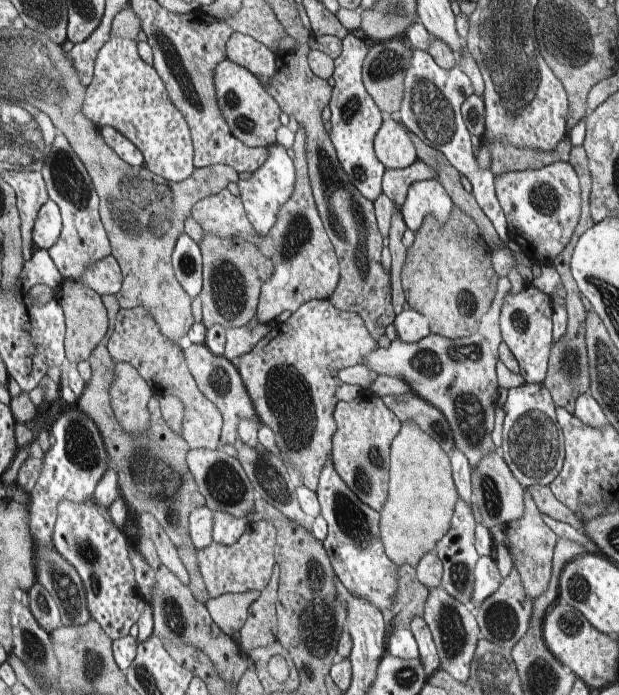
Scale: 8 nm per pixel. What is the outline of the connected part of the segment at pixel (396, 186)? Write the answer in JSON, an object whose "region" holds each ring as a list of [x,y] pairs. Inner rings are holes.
{"region":[[[418,158],[406,168],[388,170],[381,186],[384,188],[385,195],[400,208],[414,183],[436,178],[438,178],[437,171]]]}

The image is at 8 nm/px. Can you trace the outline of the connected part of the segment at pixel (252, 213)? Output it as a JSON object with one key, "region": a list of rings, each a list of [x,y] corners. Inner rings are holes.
{"region":[[[280,144],[268,148],[269,157],[260,169],[253,172],[251,180],[237,180],[243,207],[252,226],[261,237],[268,235],[269,230],[276,224],[278,213],[284,208],[285,202],[293,196],[297,184],[297,172],[294,172],[295,164],[292,164],[292,158],[286,154],[286,149]]]}

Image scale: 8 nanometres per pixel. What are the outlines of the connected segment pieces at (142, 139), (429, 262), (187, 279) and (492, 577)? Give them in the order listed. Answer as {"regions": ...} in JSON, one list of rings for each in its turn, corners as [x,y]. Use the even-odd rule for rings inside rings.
{"regions":[[[[110,37],[98,53],[93,81],[86,87],[85,117],[98,128],[109,126],[121,131],[145,157],[145,166],[172,182],[192,176],[194,149],[191,132],[177,106],[169,97],[165,81],[141,57],[138,42]]],[[[453,206],[446,222],[440,223],[435,216],[424,219],[422,226],[414,233],[414,242],[407,248],[401,281],[408,304],[416,312],[424,315],[430,322],[432,333],[443,334],[451,339],[474,334],[479,327],[480,318],[488,312],[494,294],[498,274],[490,262],[489,243],[482,240],[477,222],[460,208]]],[[[186,232],[178,237],[176,248],[173,250],[173,269],[182,288],[195,299],[202,288],[202,256],[201,247]]],[[[480,556],[473,573],[475,583],[471,596],[471,608],[475,610],[483,600],[498,590],[503,578],[500,577],[496,561],[493,561],[490,556]]]]}

